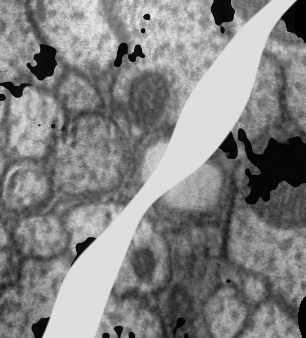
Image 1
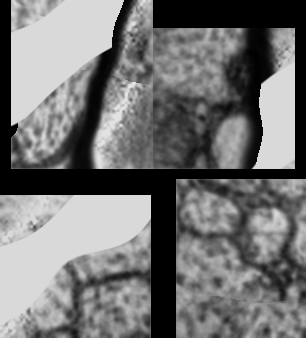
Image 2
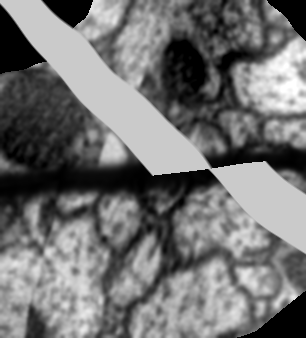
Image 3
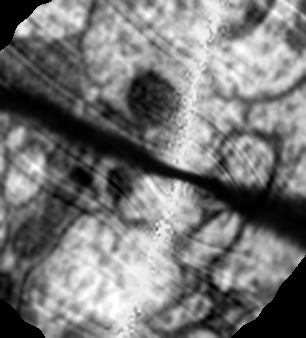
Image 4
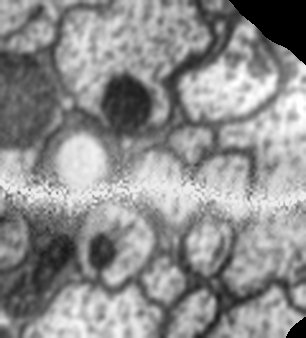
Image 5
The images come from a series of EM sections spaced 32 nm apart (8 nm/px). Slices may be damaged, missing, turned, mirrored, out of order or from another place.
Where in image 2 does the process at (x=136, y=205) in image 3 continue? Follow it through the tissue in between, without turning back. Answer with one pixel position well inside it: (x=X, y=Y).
(x=207, y=211)

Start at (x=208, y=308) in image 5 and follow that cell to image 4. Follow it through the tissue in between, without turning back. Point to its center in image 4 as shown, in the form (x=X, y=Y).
(x=216, y=236)

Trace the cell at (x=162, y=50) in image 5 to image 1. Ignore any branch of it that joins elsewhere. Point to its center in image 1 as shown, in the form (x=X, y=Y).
(x=176, y=65)

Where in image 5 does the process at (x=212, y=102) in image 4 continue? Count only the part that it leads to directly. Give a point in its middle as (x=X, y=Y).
(x=191, y=144)

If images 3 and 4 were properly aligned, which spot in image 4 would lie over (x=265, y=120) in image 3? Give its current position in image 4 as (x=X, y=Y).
(x=250, y=105)

